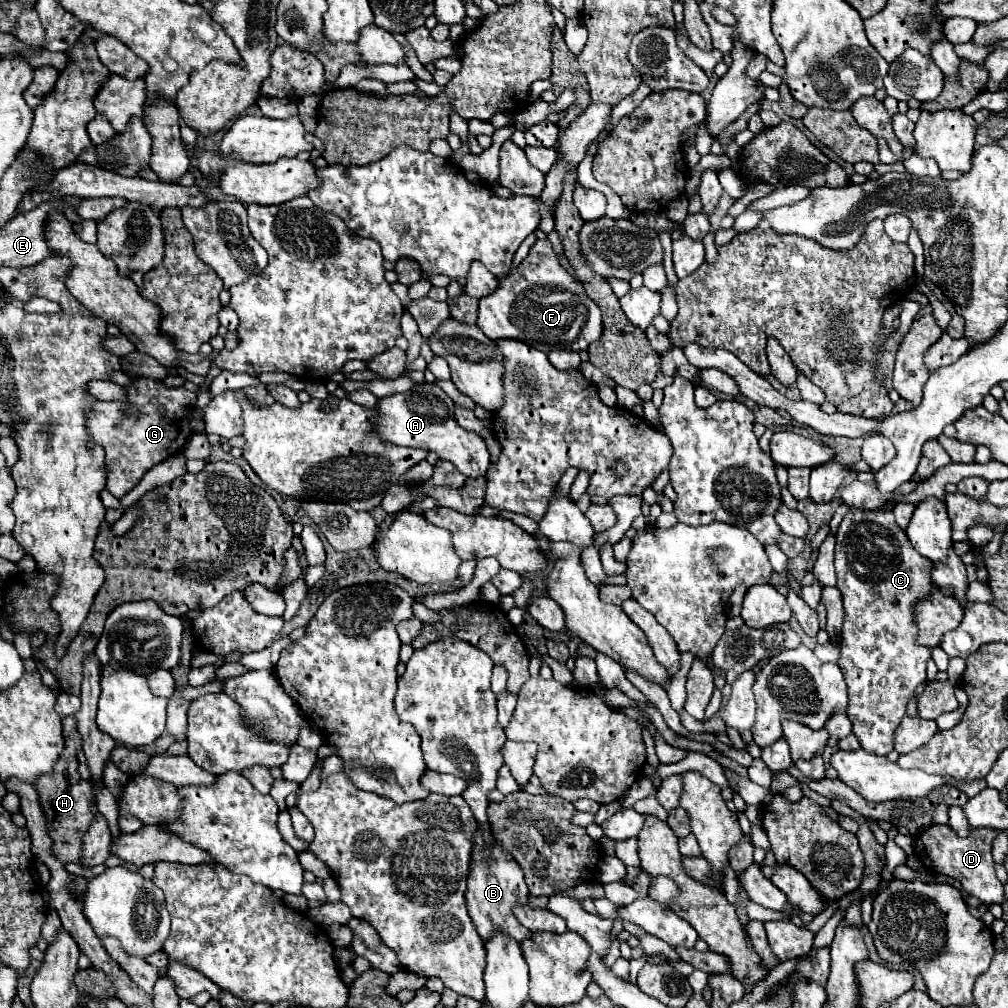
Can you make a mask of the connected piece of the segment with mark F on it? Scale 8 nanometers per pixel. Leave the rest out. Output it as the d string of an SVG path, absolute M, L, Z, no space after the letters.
M548 238L536 240L520 266L502 278L496 292L480 298L478 326L490 340L514 338L542 352L554 348L588 350L592 342L600 340L604 330L600 308L586 296L584 286L560 264Z

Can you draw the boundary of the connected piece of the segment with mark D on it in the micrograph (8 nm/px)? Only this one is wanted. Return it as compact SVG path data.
M930 826L924 834L914 838L914 852L916 858L926 864L926 858L932 862L932 868L938 874L946 874L954 880L962 882L962 888L976 896L980 902L986 904L1002 904L1004 902L1004 890L1000 880L994 872L994 860L992 860L992 842L996 838L994 828L974 828L968 838L960 838L950 830L950 826Z

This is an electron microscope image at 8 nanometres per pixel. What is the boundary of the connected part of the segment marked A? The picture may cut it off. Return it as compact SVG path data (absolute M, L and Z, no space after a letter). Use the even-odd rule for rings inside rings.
M416 384L404 394L394 394L378 400L378 434L390 444L424 448L452 462L464 476L480 478L490 466L490 454L484 440L476 432L468 432L454 420L454 402L436 384Z

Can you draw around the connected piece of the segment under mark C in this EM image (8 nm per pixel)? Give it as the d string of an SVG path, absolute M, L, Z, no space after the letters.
M850 510L836 532L836 588L842 592L844 600L844 628L840 638L842 658L838 666L844 672L848 686L848 718L852 720L852 734L858 738L866 752L886 756L894 750L894 730L906 714L906 704L912 698L918 684L926 682L926 662L930 660L930 648L922 648L914 642L916 624L912 618L914 602L924 598L932 588L930 570L932 562L918 554L906 532L896 524L894 514L888 512L868 512Z

